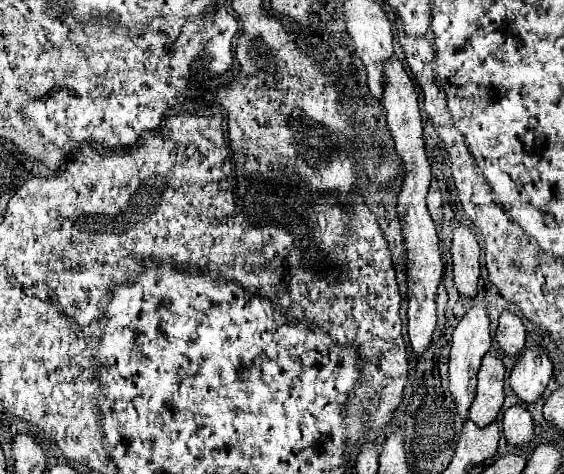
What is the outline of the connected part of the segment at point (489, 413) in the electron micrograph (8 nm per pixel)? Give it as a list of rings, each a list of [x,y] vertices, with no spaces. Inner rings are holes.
[[[494,348],[482,358],[478,372],[478,390],[470,406],[470,420],[480,428],[492,424],[504,404],[504,362]]]

